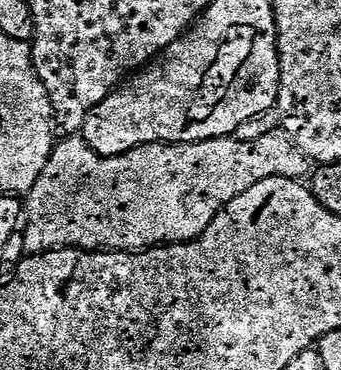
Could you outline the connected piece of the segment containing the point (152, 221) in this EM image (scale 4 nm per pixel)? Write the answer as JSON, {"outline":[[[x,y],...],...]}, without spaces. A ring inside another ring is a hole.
{"outline":[[[281,128],[251,142],[243,142],[234,136],[207,142],[153,142],[115,158],[100,156],[81,136],[66,138],[63,142],[61,139],[50,154],[48,164],[44,164],[44,172],[40,172],[36,184],[25,195],[21,238],[27,255],[63,248],[141,252],[175,242],[193,242],[230,201],[240,196],[240,192],[248,192],[252,184],[260,184],[260,180],[269,178],[302,180],[311,170],[310,159]]]}

